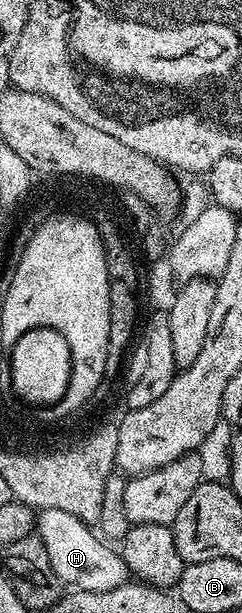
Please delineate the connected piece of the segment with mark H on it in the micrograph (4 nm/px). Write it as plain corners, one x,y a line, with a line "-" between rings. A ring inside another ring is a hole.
66,510
41,511
34,529
45,544
52,573
61,585
73,584
71,587
78,592
101,592
129,583
130,573
119,551
92,531
84,521
74,518
74,514
66,514

